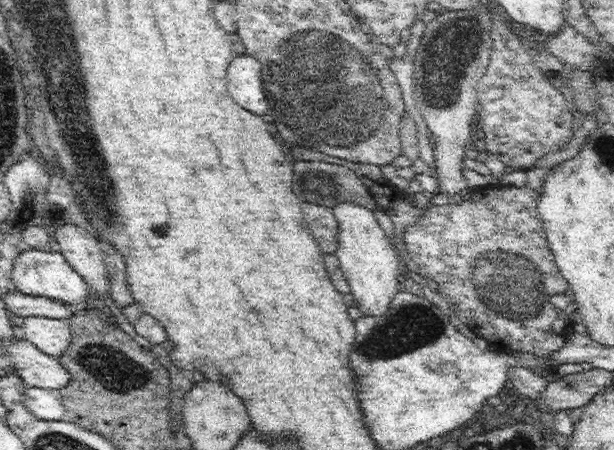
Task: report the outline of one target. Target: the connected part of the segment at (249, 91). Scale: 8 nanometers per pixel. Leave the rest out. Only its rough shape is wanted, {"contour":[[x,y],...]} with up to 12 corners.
{"contour":[[238,54],[227,69],[230,95],[268,117],[261,63]]}

